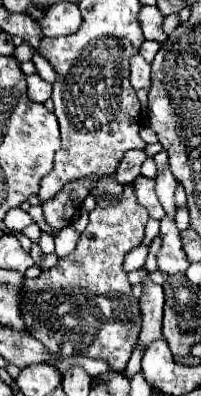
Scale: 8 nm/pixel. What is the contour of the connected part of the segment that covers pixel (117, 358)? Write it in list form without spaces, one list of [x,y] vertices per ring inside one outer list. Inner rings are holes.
[[[126,184],[118,202],[108,206],[96,206],[90,212],[90,222],[80,234],[76,250],[58,260],[50,270],[44,270],[36,280],[24,282],[24,320],[32,326],[32,336],[40,340],[54,356],[74,356],[82,354],[88,358],[106,360],[110,370],[122,372],[130,360],[134,344],[140,336],[140,302],[132,296],[132,286],[128,282],[128,272],[124,270],[124,256],[144,240],[144,228],[148,222],[148,210],[136,202],[134,184]]]

